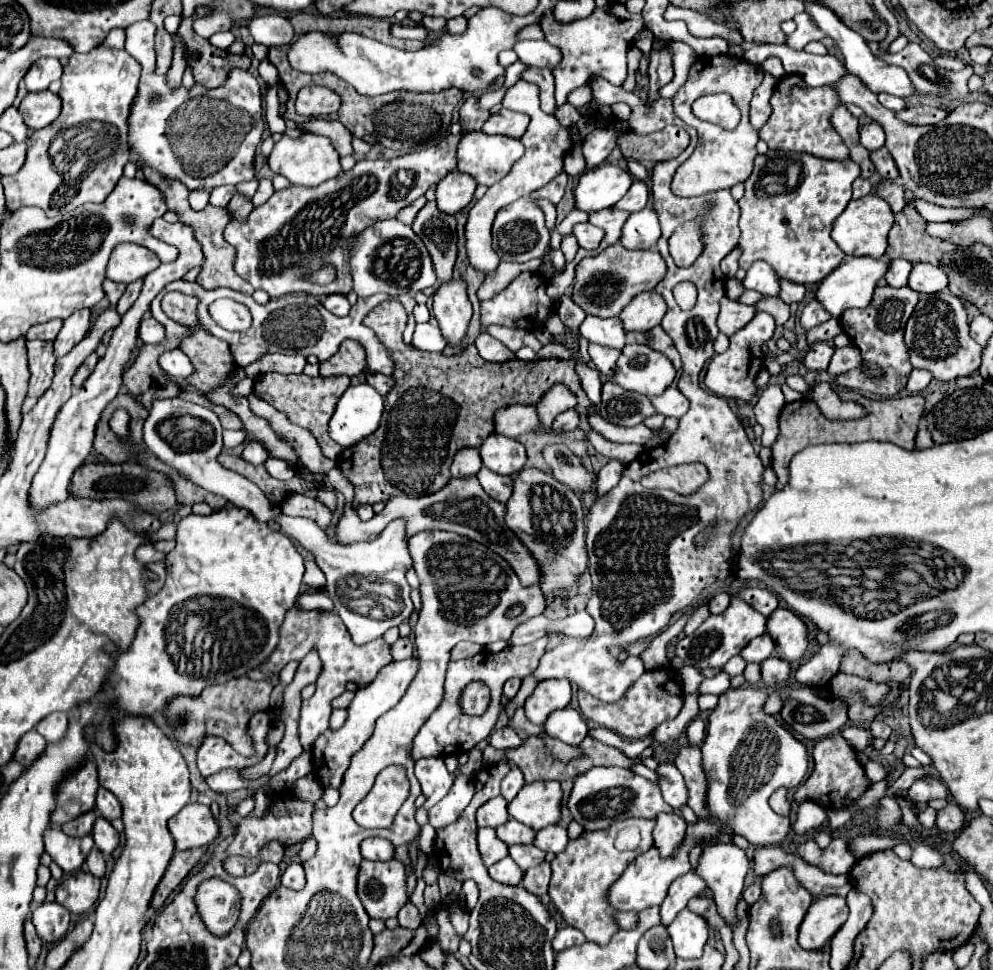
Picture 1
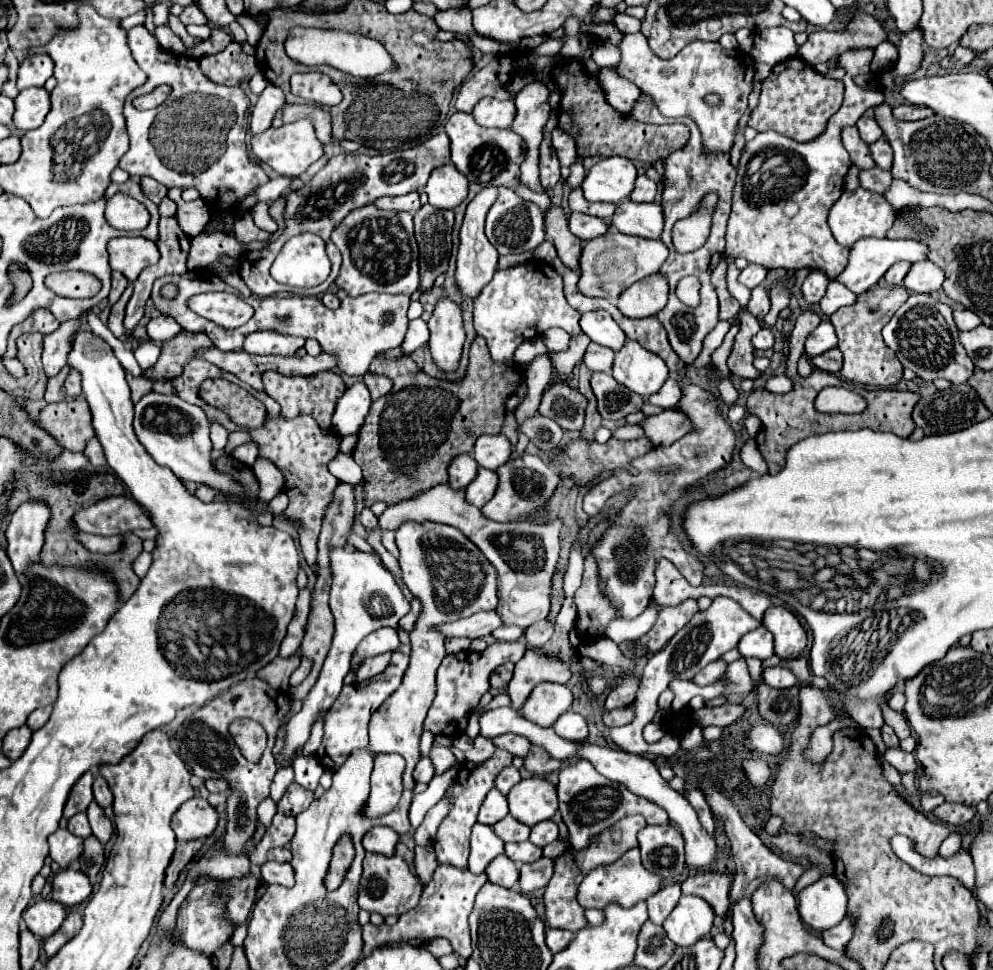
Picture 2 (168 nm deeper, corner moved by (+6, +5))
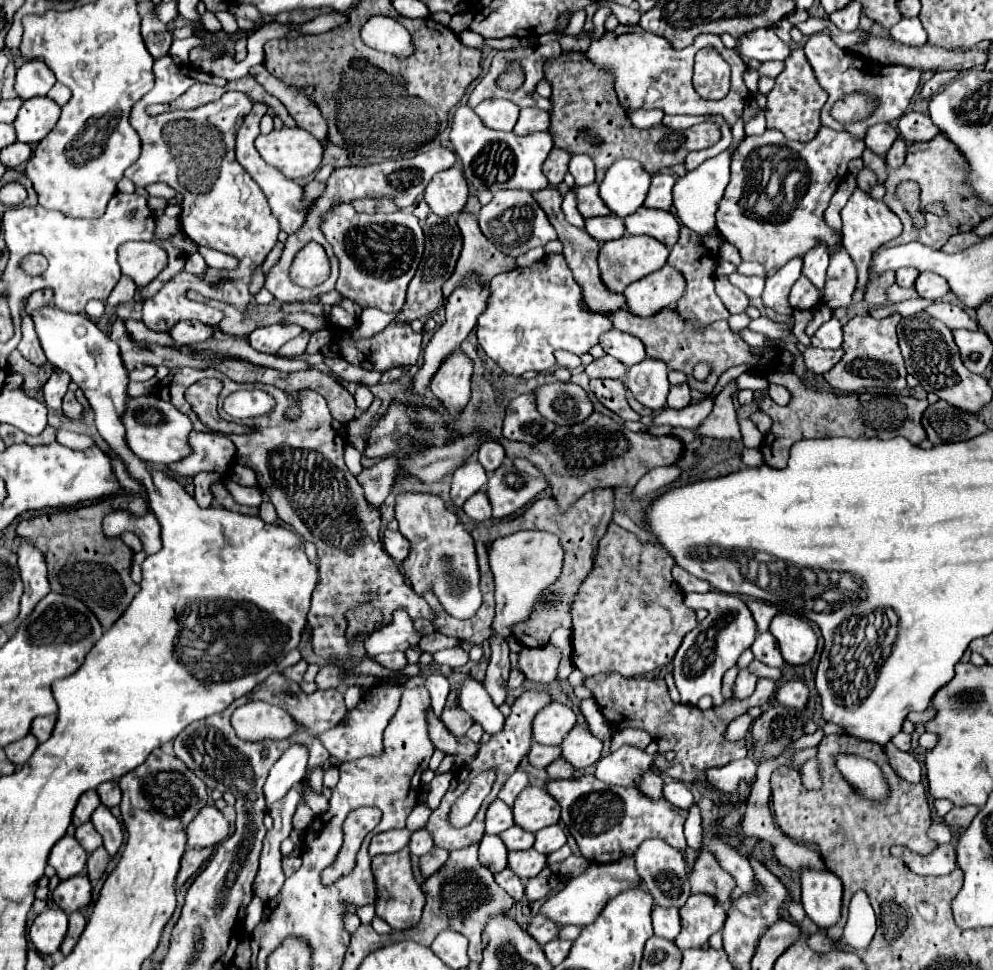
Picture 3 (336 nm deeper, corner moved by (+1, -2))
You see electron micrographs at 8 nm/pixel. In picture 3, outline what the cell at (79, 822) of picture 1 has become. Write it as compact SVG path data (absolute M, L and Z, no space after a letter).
M92 823L80 825L80 827L76 829L76 839L78 839L78 843L80 843L88 853L96 851L96 849L102 845L102 837L100 837L100 833L94 829Z

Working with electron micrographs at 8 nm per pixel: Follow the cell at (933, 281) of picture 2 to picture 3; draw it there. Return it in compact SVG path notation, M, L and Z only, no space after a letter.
M920 273L914 287L918 295L924 299L940 299L950 291L948 285L942 281L942 277L938 277L936 273Z

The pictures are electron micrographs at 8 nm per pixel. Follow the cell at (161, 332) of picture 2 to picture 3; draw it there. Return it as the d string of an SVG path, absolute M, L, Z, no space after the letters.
M192 319L192 321L180 321L178 325L174 325L174 329L170 329L170 333L178 345L194 345L212 339L214 329L210 325Z

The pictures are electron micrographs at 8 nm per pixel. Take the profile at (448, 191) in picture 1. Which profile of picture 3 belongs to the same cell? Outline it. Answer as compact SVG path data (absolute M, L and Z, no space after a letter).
M450 167L438 173L424 191L424 201L430 211L440 217L450 217L460 213L468 199L468 185L458 167Z

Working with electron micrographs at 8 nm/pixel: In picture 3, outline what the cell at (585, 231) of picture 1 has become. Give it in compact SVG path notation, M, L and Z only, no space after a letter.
M604 215L604 217L586 219L586 231L596 241L610 241L610 239L620 239L620 237L626 235L624 219L620 219L616 215Z

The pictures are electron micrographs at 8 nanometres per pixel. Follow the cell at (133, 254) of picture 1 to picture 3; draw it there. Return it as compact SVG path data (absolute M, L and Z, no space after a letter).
M138 241L124 243L122 249L118 249L118 261L122 273L128 275L138 287L144 287L168 265L168 255L154 241Z

